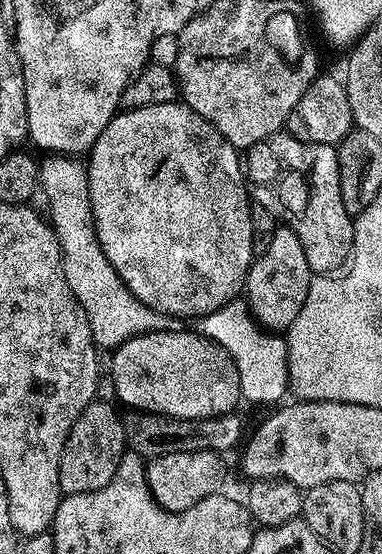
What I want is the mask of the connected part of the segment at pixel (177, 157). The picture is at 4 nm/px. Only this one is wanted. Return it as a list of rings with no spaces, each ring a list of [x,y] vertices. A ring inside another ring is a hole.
[[[182,102],[120,111],[111,119],[109,126],[105,126],[105,130],[101,130],[101,134],[95,145],[91,147],[85,163],[89,178],[89,198],[93,202],[93,218],[95,219],[97,238],[101,242],[101,250],[105,254],[105,258],[109,258],[113,270],[117,270],[123,285],[146,308],[152,308],[161,314],[178,318],[183,322],[191,319],[194,321],[196,318],[213,314],[213,310],[224,308],[230,300],[236,299],[240,295],[253,259],[251,251],[251,210],[253,204],[249,199],[249,188],[245,183],[245,172],[241,167],[240,153],[212,124],[205,122],[205,118],[198,116],[192,108]]]

